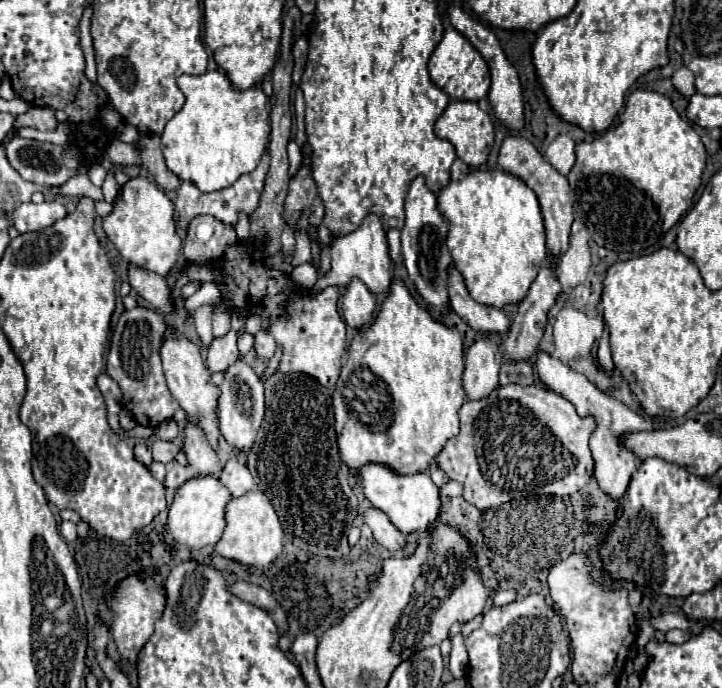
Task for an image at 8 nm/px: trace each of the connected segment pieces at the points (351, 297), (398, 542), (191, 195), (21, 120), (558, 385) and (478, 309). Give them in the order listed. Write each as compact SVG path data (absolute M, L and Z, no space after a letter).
M354 277L348 283L342 303L344 303L344 319L350 327L360 329L370 323L374 307L376 307L376 299L358 277Z
M370 507L370 509L366 509L364 511L364 523L372 529L372 533L374 533L374 539L382 545L382 547L386 547L388 551L398 551L398 549L402 549L404 547L404 535L390 523L390 519L380 511L380 509L374 509L374 507Z
M264 151L258 167L248 173L248 175L242 175L234 185L226 187L226 189L220 189L220 191L212 191L212 193L202 193L194 183L190 181L182 181L180 189L178 189L178 197L176 197L176 223L178 227L182 227L184 231L188 231L188 225L194 217L198 215L212 215L216 217L218 221L222 221L224 225L230 225L234 227L238 223L238 217L240 213L246 213L246 215L252 215L256 209L258 209L258 203L260 203L260 195L264 191L264 179L266 179L266 171L268 171L268 165L270 165L270 155L268 151Z
M30 107L28 113L16 117L16 129L34 127L40 131L54 131L60 121L54 117L54 109L50 107Z
M538 351L538 359L534 363L534 369L536 369L540 381L548 389L566 397L576 407L578 415L582 415L582 417L594 415L596 429L590 437L590 451L592 451L592 457L594 457L594 477L598 479L598 485L606 495L610 495L612 499L622 497L626 493L626 487L628 487L628 481L630 481L632 473L640 465L636 455L630 449L624 447L622 435L630 435L630 433L638 433L638 431L654 431L654 429L660 429L664 425L660 421L652 421L650 417L644 417L644 415L632 411L622 401L606 395L594 383L590 383L582 373L576 373L570 367L566 367L560 359L554 359L554 357Z
M450 265L448 267L448 297L450 307L478 333L500 333L506 335L510 321L508 317L490 305L482 305L474 301L466 289L462 273Z

